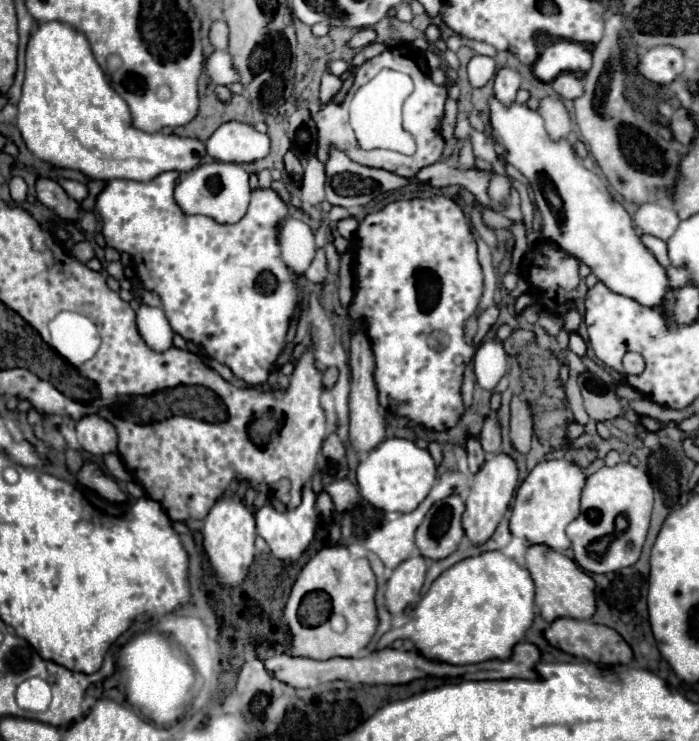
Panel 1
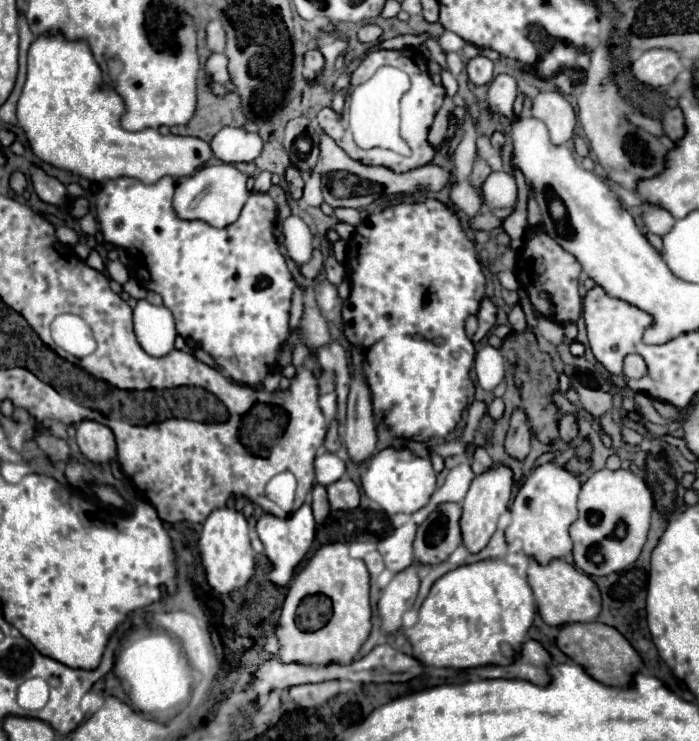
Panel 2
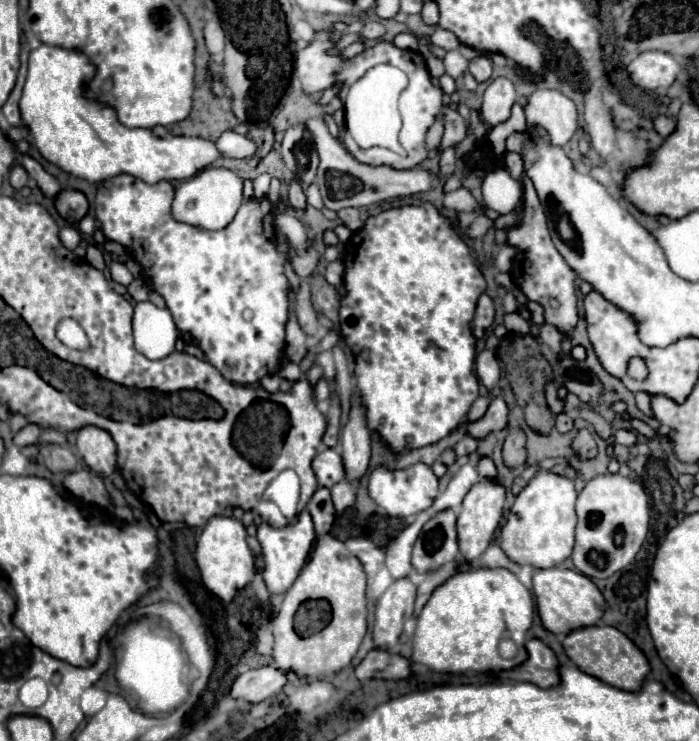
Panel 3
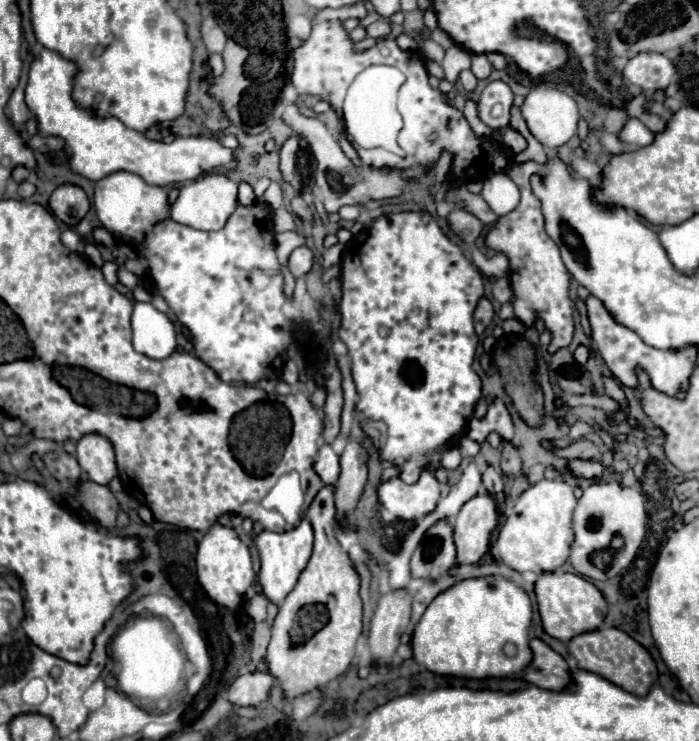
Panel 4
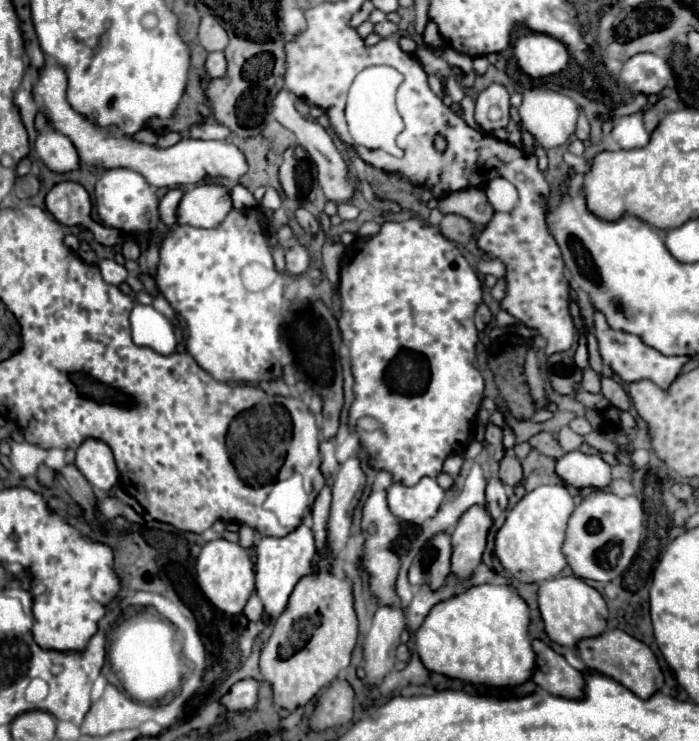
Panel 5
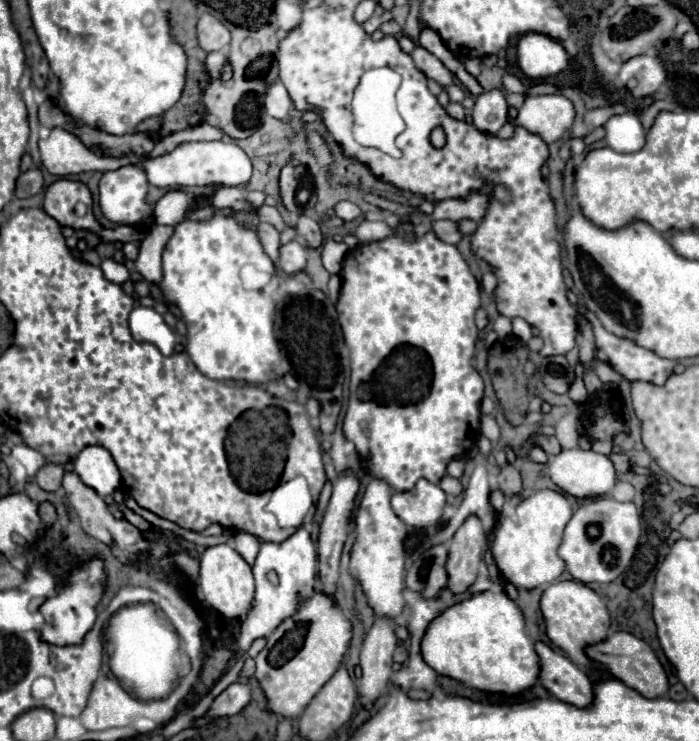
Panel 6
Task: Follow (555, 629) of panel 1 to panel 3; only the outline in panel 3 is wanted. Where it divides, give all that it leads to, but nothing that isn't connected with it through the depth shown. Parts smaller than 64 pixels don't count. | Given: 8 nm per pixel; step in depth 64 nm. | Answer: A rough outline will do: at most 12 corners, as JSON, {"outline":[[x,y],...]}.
{"outline":[[612,626],[564,636],[582,672],[640,690],[650,670],[634,642]]}

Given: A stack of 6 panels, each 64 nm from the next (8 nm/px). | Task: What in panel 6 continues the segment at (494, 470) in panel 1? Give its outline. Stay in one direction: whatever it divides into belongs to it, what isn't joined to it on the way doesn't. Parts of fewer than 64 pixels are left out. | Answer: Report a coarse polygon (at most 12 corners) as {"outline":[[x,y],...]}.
{"outline":[[468,516],[448,546],[448,588],[464,592],[478,574],[486,528]]}

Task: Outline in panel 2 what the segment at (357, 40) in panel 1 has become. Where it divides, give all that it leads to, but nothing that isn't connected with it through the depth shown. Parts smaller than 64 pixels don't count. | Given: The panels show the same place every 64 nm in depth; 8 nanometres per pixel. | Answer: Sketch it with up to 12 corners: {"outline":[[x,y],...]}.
{"outline":[[376,24],[358,28],[360,42],[376,42],[382,30]]}

